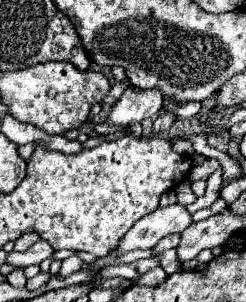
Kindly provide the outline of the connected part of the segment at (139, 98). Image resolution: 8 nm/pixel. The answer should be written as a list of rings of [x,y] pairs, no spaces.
[[[128,88],[120,100],[110,108],[106,124],[128,128],[132,124],[138,124],[146,118],[152,118],[162,108],[162,94],[160,90],[136,90]]]

